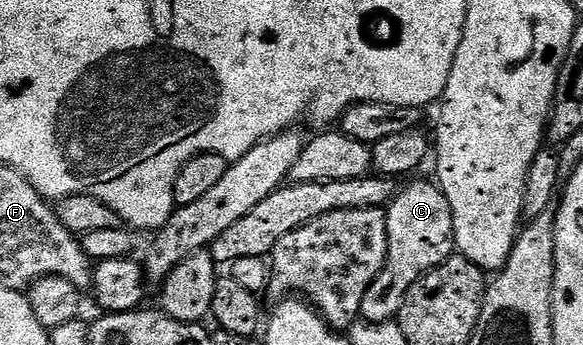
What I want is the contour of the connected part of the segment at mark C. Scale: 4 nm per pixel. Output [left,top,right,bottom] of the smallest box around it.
[361,180,456,325]

